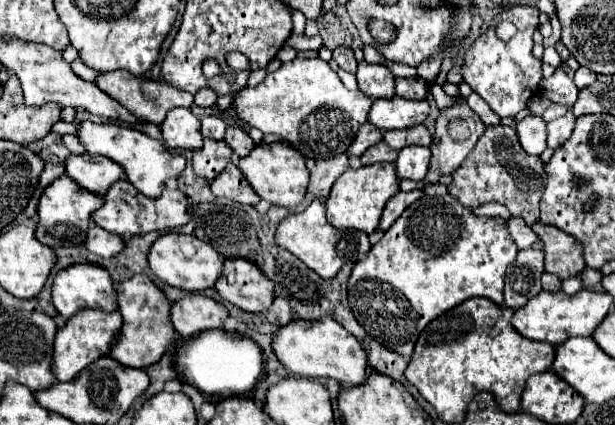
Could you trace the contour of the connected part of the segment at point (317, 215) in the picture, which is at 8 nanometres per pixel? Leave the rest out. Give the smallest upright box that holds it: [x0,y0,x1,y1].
[275,198,369,280]

